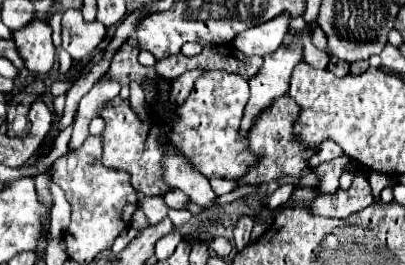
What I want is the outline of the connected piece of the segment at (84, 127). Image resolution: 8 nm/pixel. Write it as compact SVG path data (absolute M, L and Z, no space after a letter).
M116 81L94 83L94 87L82 97L76 119L74 119L74 133L70 139L70 149L78 149L82 141L88 137L88 125L94 117L102 115L102 107L106 107L114 97L118 97L120 85Z

